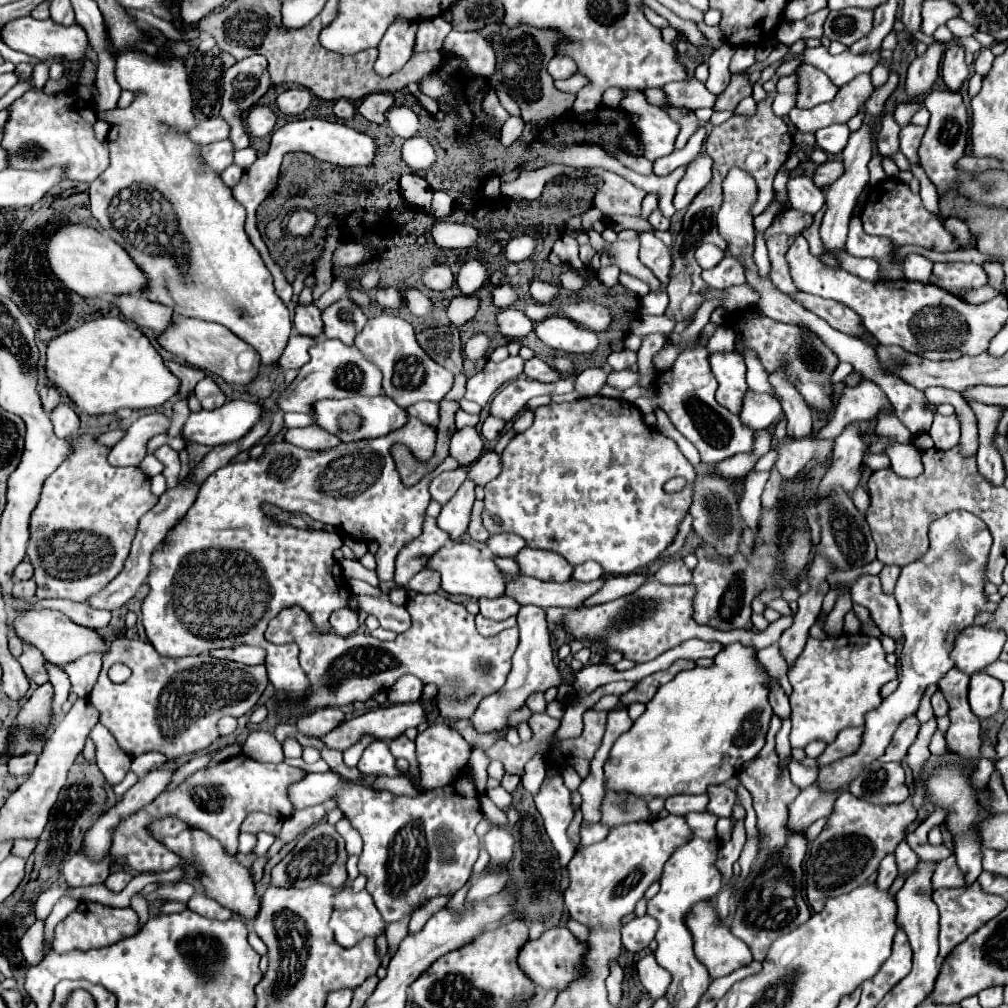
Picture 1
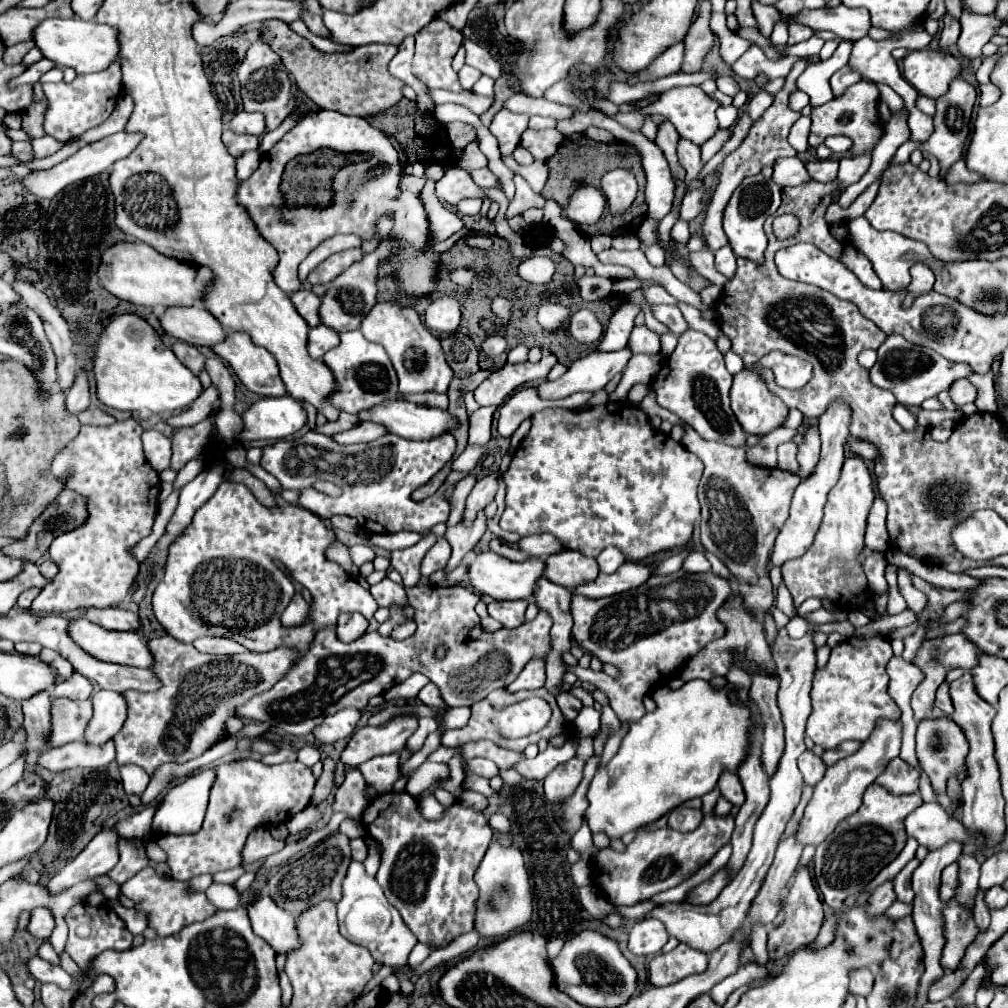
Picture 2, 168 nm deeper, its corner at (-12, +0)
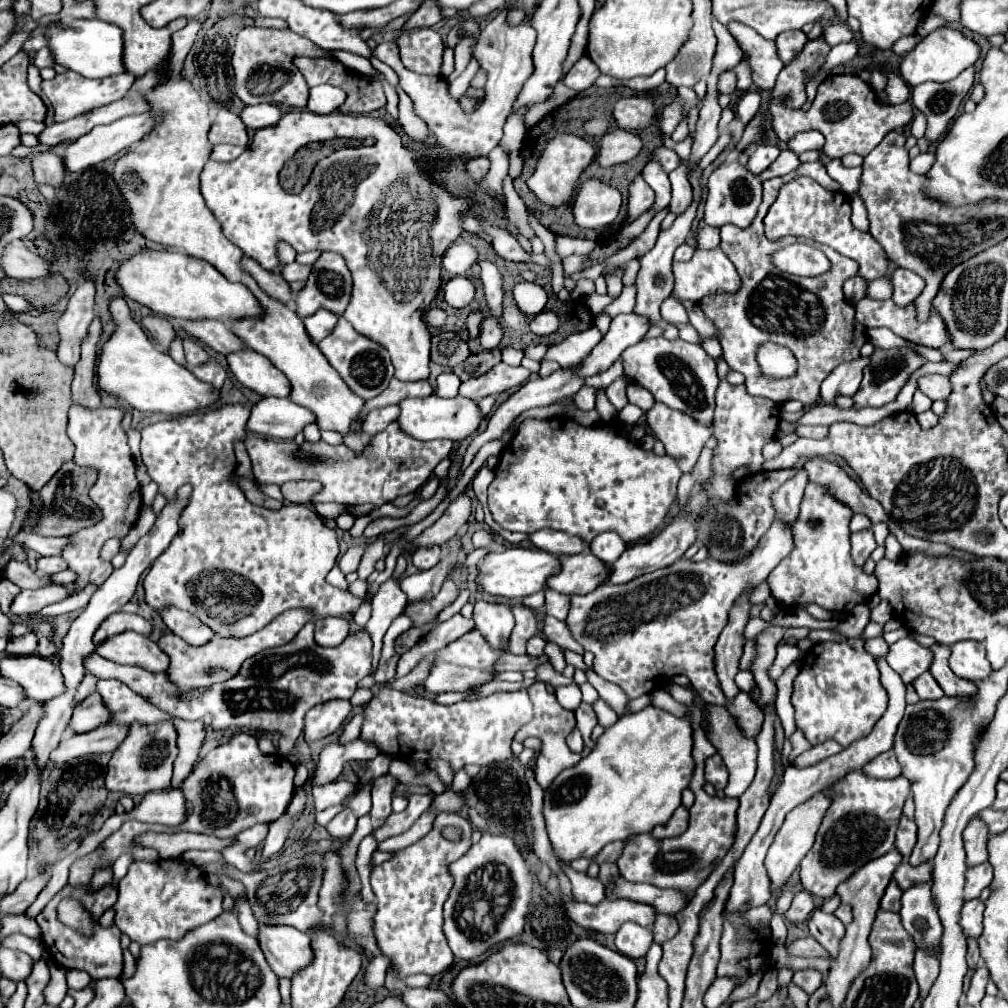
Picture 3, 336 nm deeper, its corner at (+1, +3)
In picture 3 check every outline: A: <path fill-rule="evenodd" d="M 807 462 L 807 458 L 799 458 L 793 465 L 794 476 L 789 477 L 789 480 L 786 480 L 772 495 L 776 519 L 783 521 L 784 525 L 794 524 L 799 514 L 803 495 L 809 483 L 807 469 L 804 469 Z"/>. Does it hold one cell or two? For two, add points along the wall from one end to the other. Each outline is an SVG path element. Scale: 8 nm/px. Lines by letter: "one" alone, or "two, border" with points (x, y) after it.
A: one

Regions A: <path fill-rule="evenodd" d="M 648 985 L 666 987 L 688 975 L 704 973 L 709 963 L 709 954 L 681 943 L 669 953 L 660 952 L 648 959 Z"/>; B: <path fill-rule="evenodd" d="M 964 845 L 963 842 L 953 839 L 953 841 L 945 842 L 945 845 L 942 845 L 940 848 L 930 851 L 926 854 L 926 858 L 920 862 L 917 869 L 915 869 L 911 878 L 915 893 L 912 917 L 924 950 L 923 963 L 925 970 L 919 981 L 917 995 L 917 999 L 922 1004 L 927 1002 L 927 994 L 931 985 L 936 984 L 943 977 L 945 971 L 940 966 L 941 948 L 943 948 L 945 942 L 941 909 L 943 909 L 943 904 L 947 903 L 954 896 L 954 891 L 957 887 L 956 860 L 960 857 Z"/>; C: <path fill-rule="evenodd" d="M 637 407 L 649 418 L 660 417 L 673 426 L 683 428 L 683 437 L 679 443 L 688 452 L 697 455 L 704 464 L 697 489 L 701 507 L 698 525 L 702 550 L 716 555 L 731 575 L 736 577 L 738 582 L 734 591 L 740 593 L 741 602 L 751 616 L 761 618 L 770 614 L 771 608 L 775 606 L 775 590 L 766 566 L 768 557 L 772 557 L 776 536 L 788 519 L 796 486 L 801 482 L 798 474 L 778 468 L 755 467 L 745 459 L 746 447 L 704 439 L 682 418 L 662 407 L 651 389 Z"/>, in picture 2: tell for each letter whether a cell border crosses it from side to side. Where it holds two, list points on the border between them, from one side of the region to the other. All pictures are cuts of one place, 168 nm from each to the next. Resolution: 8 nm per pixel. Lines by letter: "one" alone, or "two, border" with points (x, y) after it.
A: one
B: two, border (955, 862), (948, 864), (940, 874), (938, 896), (942, 904)
C: one

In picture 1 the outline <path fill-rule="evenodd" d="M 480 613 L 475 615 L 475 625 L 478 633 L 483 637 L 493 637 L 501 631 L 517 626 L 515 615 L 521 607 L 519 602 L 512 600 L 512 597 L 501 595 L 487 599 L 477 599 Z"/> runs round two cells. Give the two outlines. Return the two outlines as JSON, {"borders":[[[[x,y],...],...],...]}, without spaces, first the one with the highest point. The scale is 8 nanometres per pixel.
{"borders":[[[[501,595],[501,597],[492,599],[481,597],[481,599],[477,599],[477,602],[482,616],[493,621],[502,621],[513,617],[518,614],[521,607],[519,602],[512,600],[512,597],[507,595]]],[[[481,613],[475,615],[475,625],[478,633],[483,637],[493,637],[500,634],[501,631],[517,626],[515,616],[506,618],[502,621],[493,621],[487,617],[483,617]]]]}

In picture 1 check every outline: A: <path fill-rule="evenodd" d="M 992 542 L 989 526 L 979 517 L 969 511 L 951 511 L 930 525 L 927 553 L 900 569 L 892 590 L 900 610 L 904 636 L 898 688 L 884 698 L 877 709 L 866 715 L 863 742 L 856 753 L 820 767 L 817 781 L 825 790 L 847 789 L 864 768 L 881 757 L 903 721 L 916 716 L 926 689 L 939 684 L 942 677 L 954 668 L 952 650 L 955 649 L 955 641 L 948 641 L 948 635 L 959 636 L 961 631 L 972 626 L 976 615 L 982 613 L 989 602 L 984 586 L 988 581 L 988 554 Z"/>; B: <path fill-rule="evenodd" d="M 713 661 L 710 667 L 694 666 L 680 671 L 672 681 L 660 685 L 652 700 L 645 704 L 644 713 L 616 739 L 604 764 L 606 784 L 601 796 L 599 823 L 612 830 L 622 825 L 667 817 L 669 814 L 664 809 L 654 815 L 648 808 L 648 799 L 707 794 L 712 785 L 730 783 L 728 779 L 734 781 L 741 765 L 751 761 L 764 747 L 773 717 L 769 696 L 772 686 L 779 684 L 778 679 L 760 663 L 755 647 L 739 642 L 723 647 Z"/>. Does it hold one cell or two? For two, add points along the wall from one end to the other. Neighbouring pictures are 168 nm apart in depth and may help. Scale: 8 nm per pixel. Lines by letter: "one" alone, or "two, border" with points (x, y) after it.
A: one
B: two, border (605, 788), (626, 789), (647, 799)

